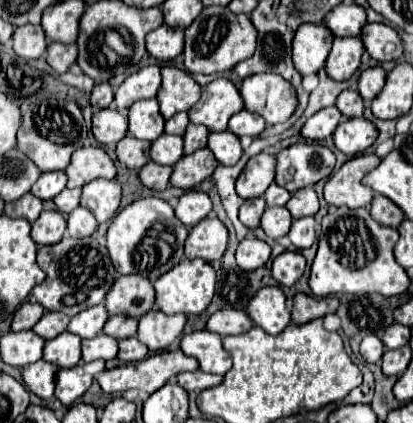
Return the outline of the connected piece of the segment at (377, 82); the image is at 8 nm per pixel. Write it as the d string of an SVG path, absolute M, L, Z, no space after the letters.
M381 66L367 68L359 76L359 94L369 102L381 92L383 84L385 84L385 70Z

